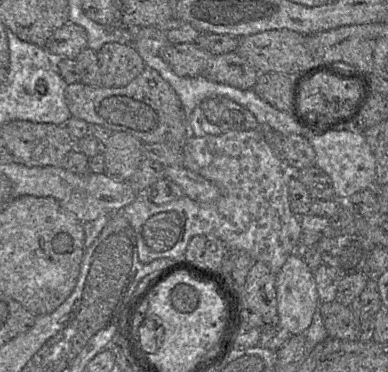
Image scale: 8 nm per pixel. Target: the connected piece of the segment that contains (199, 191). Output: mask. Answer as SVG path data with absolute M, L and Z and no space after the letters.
M167 166L165 175L180 186L185 196L194 201L212 202L220 195L220 190L214 183L184 166Z

